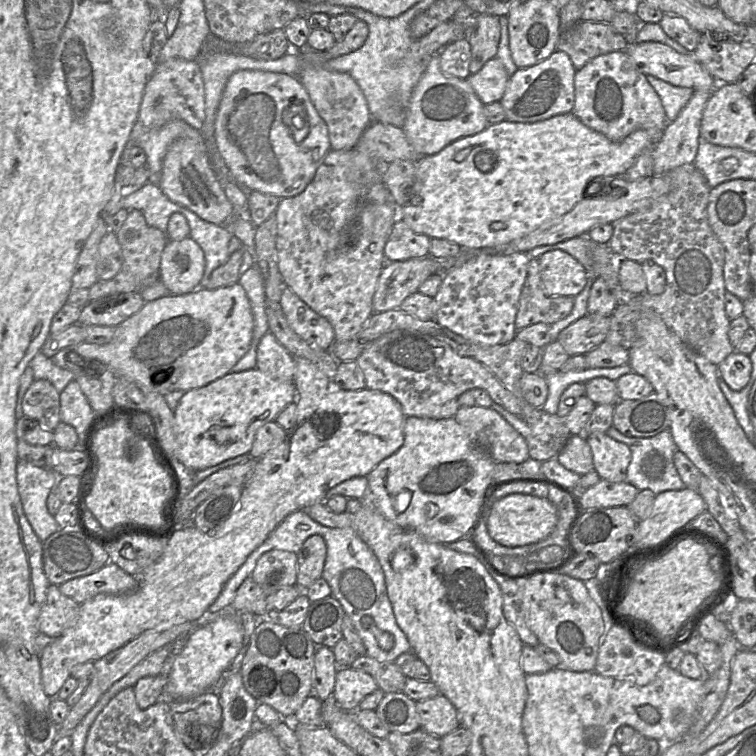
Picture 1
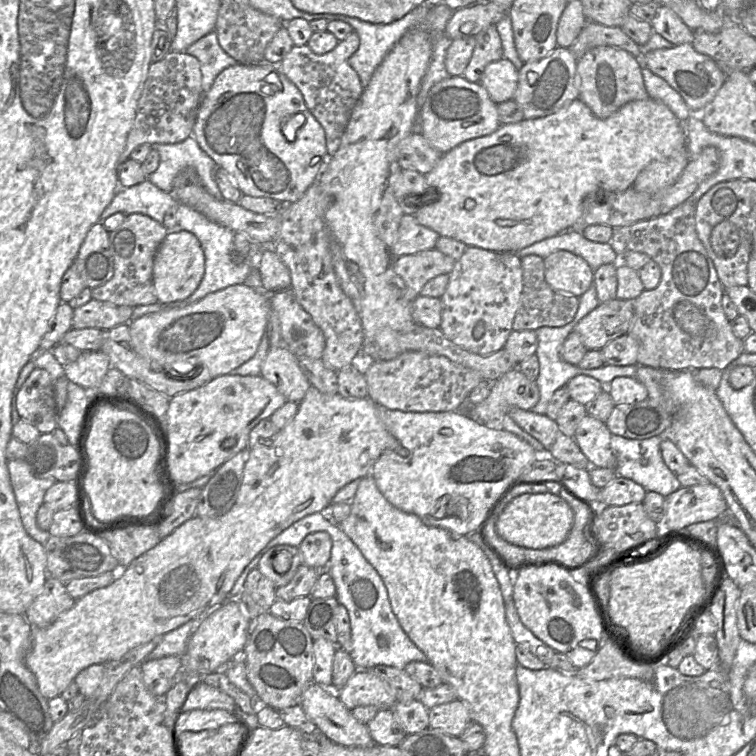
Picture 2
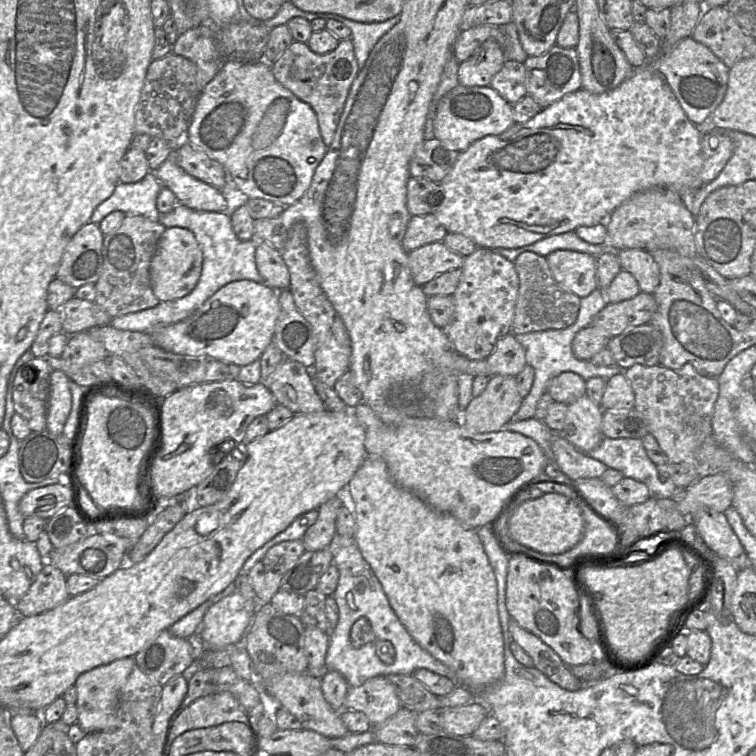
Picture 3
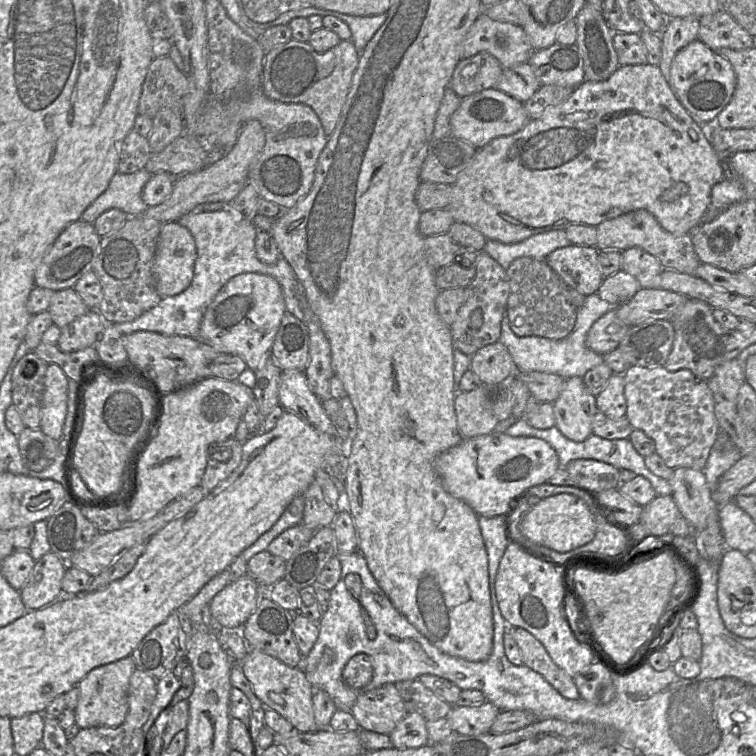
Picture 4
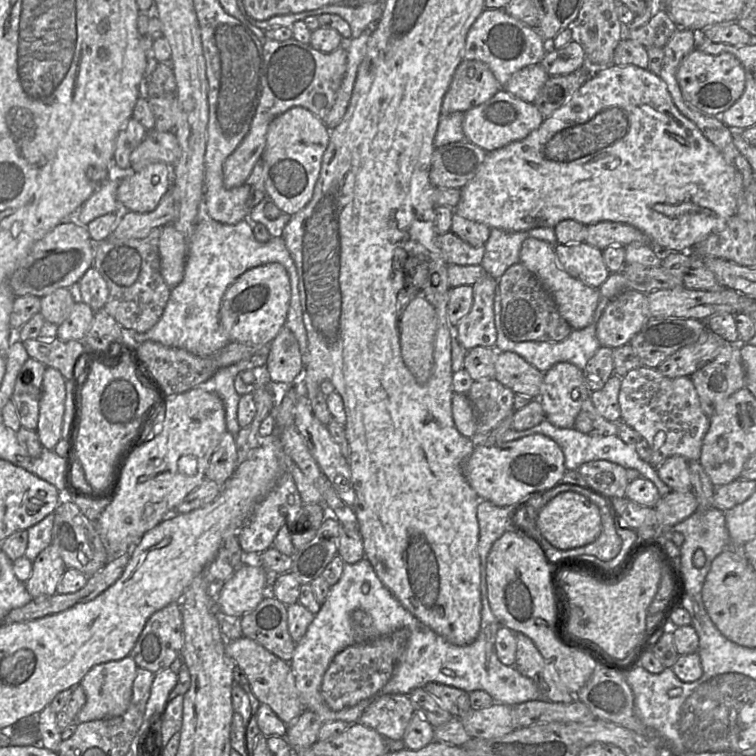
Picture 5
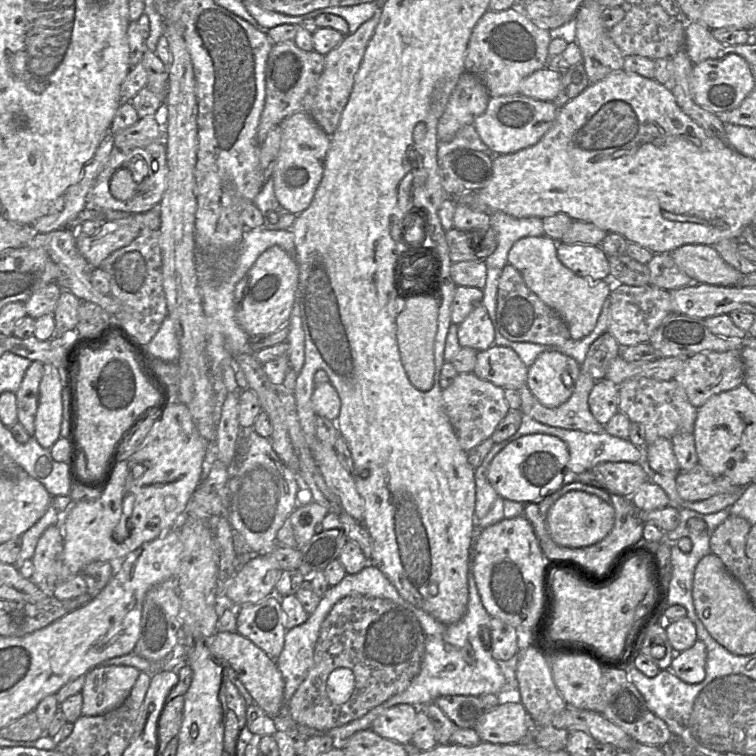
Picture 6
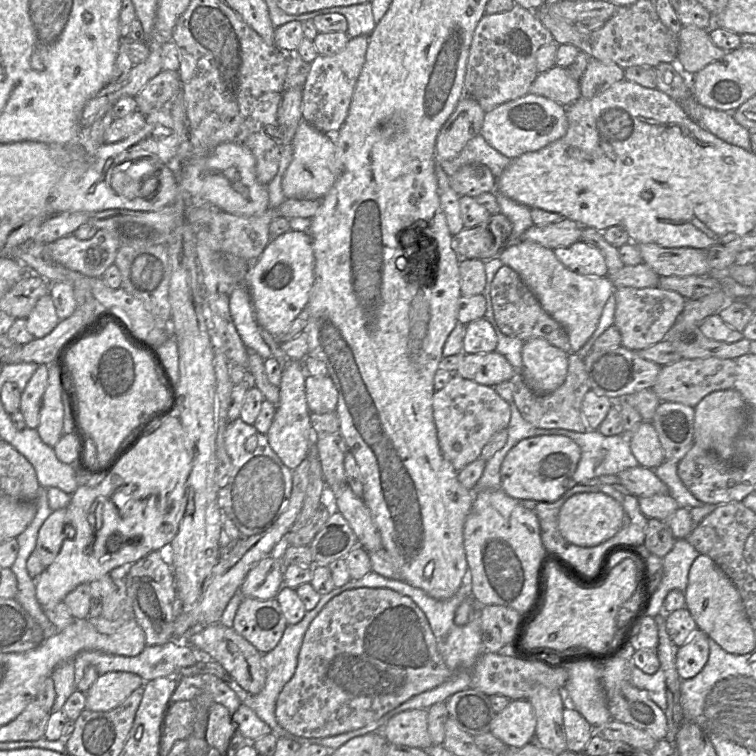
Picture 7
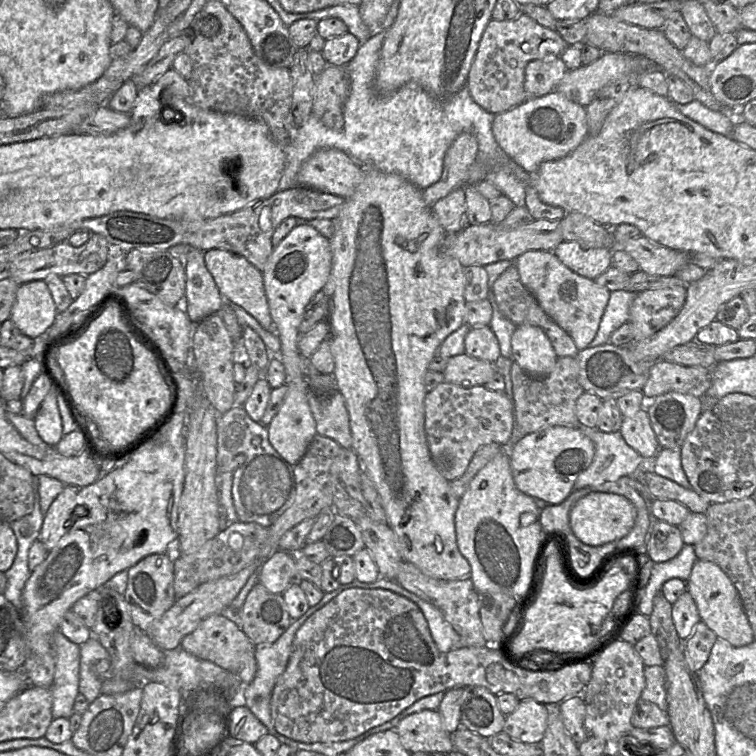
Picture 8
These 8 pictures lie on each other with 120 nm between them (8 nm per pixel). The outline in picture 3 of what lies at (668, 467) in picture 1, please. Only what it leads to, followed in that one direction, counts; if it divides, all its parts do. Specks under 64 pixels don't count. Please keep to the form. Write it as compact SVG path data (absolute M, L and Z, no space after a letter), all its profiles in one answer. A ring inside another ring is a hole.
M604 437L598 447L586 454L608 468L620 471L625 478L644 483L652 497L674 498L680 491L671 479L660 477L642 439Z

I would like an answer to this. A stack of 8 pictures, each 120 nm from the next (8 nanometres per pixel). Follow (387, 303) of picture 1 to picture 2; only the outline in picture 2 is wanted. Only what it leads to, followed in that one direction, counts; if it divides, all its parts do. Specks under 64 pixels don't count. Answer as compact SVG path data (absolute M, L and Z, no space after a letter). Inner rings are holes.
M433 248L411 255L394 258L394 272L405 283L405 298L413 301L431 279L450 274L456 260Z

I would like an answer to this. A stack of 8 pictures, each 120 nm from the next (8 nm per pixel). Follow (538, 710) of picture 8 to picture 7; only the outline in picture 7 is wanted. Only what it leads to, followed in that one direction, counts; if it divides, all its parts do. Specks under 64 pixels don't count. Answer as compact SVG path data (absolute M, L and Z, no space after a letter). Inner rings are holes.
M512 700L509 705L497 713L492 721L490 732L510 748L521 748L535 739L537 720L529 700Z

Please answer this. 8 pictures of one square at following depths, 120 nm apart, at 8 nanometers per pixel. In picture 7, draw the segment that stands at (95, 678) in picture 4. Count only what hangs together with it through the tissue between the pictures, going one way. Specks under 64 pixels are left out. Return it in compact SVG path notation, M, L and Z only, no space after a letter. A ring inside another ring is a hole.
M109 672L100 675L85 693L85 708L94 712L110 711L144 683L140 676L128 672Z

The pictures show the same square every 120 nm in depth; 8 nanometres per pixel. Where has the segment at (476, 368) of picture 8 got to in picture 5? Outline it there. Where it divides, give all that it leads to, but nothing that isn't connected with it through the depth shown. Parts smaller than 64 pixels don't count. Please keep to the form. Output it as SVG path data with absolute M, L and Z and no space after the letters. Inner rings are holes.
M514 352L497 353L494 378L515 394L538 399L543 374Z

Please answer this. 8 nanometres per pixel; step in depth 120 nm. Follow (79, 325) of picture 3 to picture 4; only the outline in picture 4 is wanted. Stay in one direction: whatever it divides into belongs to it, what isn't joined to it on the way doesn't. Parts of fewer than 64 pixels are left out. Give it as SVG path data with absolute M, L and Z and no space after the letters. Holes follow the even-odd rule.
M74 288L56 291L48 308L53 324L59 328L65 327L89 310Z

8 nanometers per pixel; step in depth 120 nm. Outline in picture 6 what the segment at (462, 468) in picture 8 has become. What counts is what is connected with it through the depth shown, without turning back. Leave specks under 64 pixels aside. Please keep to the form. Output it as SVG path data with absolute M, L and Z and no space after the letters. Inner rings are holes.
M458 373L453 382L442 391L442 398L458 442L466 452L490 438L510 410L504 389L478 378L473 373Z

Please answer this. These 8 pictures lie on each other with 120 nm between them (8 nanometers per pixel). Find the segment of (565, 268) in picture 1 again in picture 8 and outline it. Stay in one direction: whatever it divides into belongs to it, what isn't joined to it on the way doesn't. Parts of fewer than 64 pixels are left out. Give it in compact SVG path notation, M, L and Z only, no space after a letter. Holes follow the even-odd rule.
M562 241L552 251L573 272L595 279L611 266L611 249L585 247L577 241Z

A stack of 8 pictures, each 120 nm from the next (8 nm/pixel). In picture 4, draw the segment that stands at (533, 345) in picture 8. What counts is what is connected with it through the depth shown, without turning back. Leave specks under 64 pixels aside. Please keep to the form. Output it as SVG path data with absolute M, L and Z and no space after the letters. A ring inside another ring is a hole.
M581 377L566 378L561 393L552 404L555 427L565 437L581 442L592 435L592 420L599 410L596 397L588 390Z

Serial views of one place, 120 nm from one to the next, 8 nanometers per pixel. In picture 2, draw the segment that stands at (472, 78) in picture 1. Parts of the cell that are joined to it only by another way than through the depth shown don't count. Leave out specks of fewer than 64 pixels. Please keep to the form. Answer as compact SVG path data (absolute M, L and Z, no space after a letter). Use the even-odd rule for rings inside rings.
M505 58L488 64L480 83L496 104L512 100L518 86L519 70Z

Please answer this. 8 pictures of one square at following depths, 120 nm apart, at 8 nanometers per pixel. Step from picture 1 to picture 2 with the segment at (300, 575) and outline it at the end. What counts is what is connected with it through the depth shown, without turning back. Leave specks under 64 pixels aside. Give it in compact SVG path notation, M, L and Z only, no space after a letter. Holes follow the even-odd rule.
M327 532L308 534L299 546L301 564L325 570L330 560L332 539Z

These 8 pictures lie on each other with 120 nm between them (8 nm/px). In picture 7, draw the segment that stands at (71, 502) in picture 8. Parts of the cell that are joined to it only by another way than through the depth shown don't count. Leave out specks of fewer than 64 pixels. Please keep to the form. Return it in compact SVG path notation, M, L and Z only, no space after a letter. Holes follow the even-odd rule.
M66 508L52 512L39 530L34 552L44 568L53 563L66 538L66 512Z

